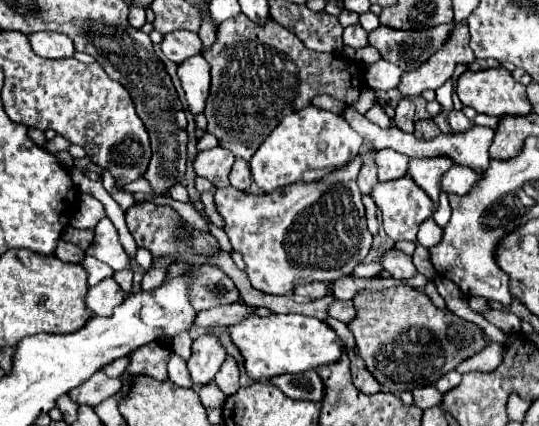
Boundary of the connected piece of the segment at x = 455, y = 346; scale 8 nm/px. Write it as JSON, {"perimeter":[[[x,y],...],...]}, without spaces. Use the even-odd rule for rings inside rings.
{"perimeter":[[[393,286],[387,290],[359,290],[353,296],[353,306],[357,308],[357,316],[347,324],[347,328],[355,336],[355,346],[367,366],[367,370],[375,376],[375,380],[389,392],[415,390],[423,386],[435,384],[443,374],[455,370],[465,358],[483,350],[487,342],[483,340],[483,332],[479,326],[455,316],[449,310],[439,310],[433,306],[427,294],[415,290],[411,286]]]}

